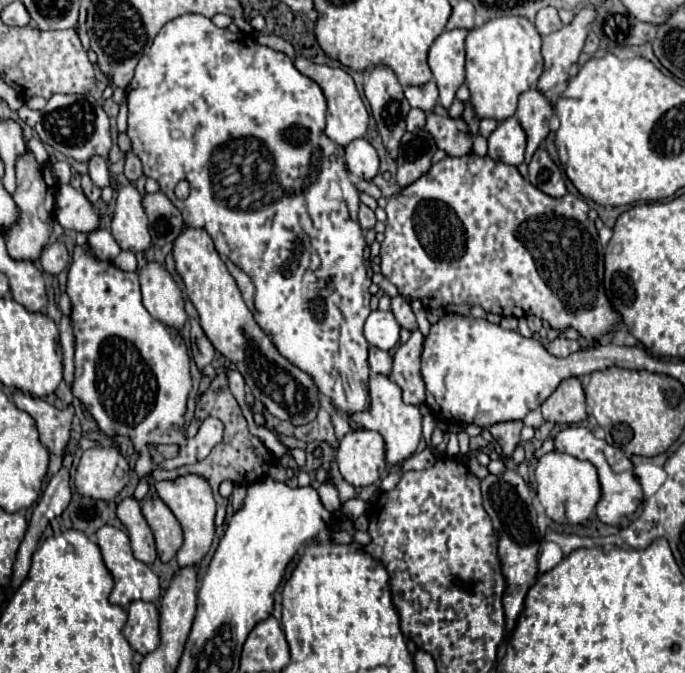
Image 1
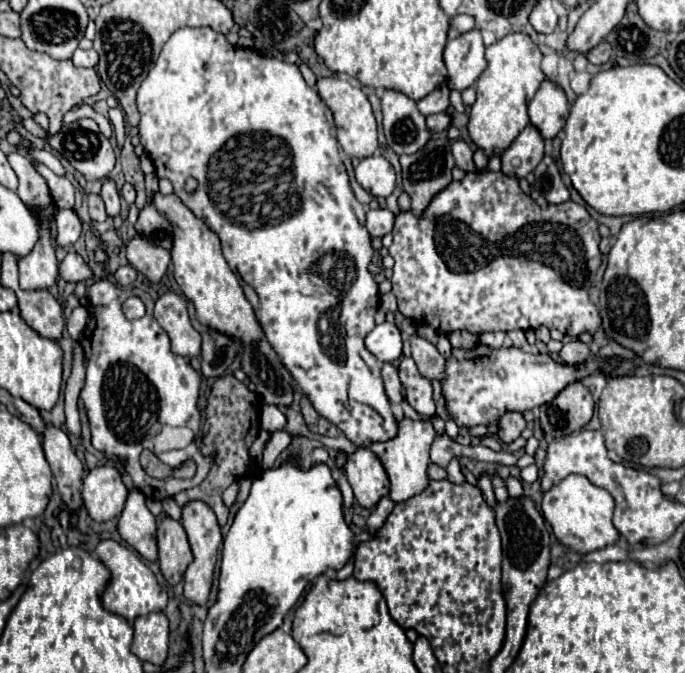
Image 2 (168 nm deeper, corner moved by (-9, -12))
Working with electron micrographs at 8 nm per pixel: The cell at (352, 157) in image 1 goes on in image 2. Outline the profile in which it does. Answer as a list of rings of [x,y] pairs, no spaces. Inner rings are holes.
[[[372,154],[368,158],[362,158],[360,164],[354,168],[354,174],[356,174],[358,184],[376,198],[380,198],[380,196],[386,198],[394,190],[394,182],[396,182],[394,168],[380,154]]]

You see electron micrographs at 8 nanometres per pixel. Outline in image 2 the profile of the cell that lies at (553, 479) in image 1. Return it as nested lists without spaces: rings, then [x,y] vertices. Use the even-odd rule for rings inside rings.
[[[570,474],[562,482],[554,484],[542,498],[542,514],[552,526],[554,536],[574,552],[594,552],[618,540],[618,532],[612,526],[614,500],[608,490],[592,484],[586,476]]]

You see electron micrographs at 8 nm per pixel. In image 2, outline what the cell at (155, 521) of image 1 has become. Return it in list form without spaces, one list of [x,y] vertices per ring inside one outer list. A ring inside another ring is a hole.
[[[170,516],[162,518],[158,524],[158,554],[160,570],[168,584],[178,584],[192,562],[190,544],[182,524]]]

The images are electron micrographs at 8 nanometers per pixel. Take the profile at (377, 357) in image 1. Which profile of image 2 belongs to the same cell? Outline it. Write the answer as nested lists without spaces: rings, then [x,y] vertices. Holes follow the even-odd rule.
[[[384,364],[382,366],[382,380],[384,380],[384,388],[386,388],[386,394],[392,402],[396,404],[402,404],[404,398],[402,398],[402,384],[400,384],[400,378],[398,378],[398,370],[394,368],[394,364]]]

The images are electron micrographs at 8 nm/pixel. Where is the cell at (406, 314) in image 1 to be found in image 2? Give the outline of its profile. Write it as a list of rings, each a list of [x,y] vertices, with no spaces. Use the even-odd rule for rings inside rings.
[[[418,334],[410,336],[410,344],[412,344],[412,358],[414,358],[418,370],[430,380],[432,378],[442,380],[446,358],[436,350],[436,346]]]

